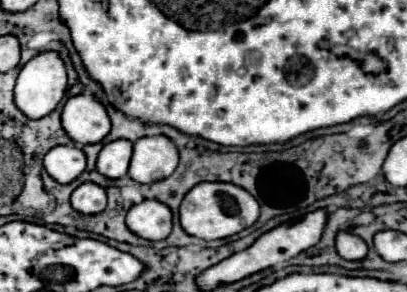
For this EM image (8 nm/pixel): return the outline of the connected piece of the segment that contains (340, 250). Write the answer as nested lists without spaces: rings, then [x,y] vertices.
[[[345,232],[337,234],[335,248],[337,248],[337,254],[345,260],[363,260],[367,256],[367,244],[355,234],[345,234]]]

